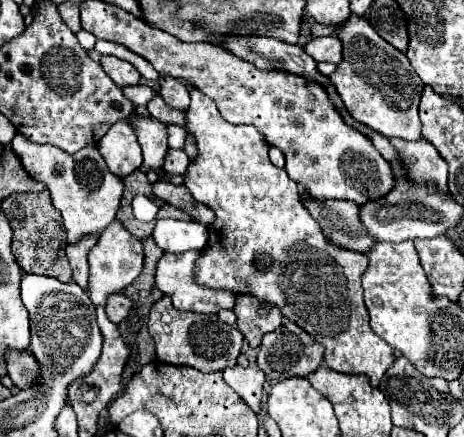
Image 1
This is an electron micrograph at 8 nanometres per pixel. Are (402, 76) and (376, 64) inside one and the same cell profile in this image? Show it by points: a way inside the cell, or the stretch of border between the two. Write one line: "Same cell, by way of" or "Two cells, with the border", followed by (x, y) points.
Same cell, by way of (388, 81)

